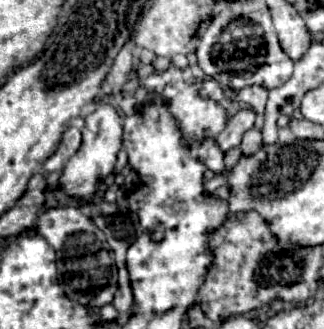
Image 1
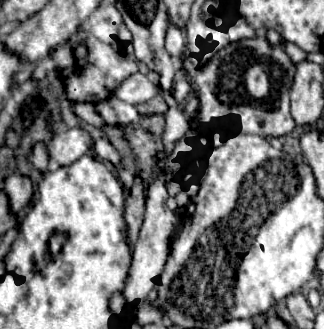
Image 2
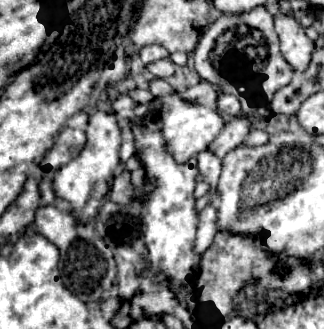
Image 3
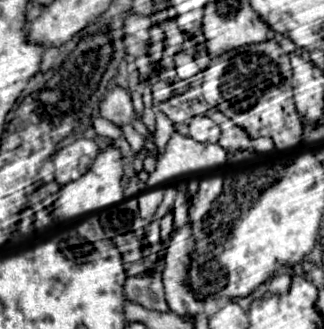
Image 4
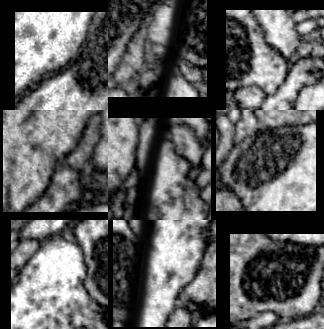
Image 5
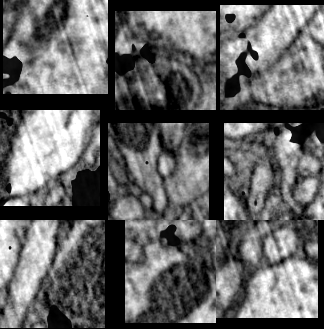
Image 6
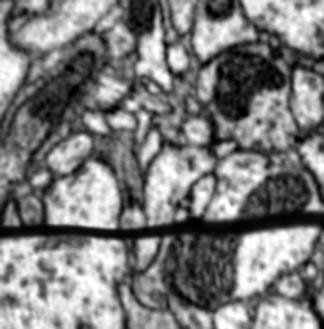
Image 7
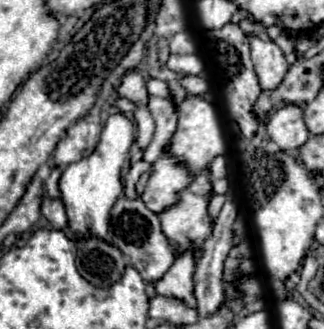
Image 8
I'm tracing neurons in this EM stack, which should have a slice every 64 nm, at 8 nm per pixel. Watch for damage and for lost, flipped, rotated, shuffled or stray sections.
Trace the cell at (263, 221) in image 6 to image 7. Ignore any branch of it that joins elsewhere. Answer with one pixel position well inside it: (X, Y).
(42, 179)

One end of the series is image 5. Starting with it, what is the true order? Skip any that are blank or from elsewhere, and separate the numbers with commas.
5, 1, 3, 8, 4, 7, 2, 6

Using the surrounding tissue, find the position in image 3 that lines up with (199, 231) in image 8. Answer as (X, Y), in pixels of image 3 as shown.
(179, 236)

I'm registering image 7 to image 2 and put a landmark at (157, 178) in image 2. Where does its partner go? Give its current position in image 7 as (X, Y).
(159, 193)

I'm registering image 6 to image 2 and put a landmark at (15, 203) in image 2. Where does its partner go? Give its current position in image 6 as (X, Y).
(224, 301)

